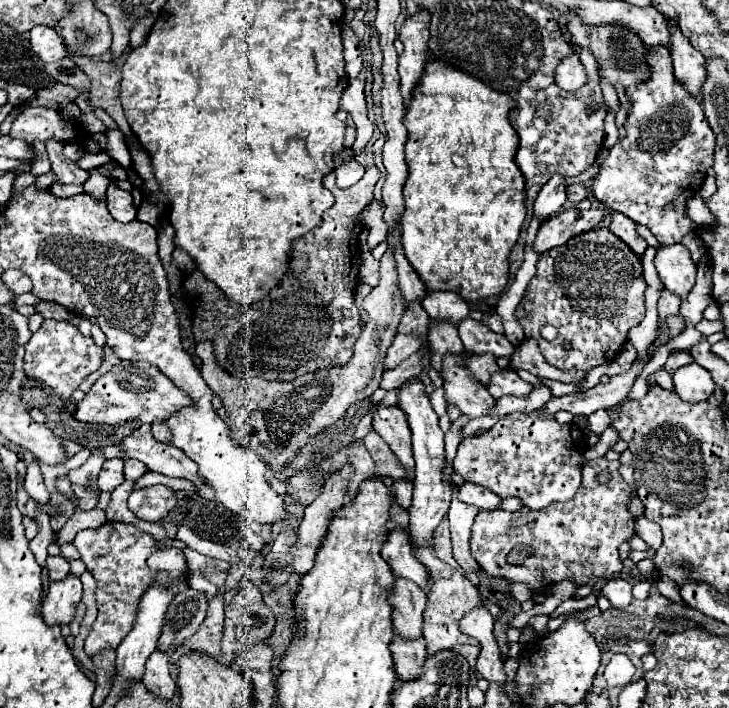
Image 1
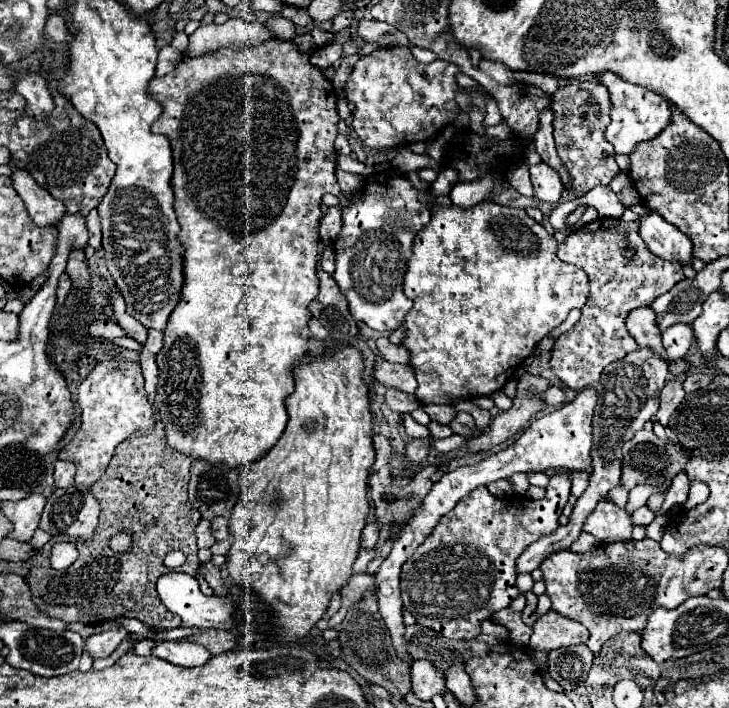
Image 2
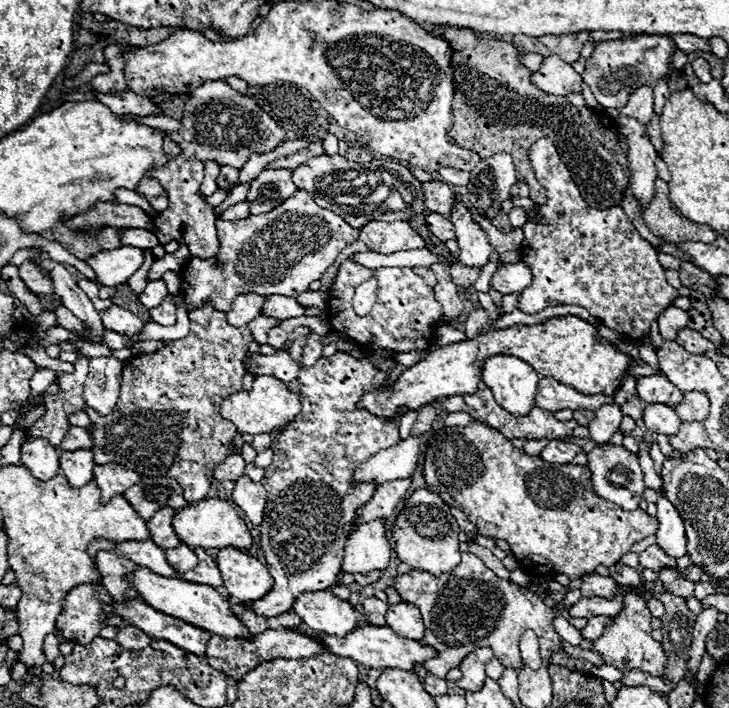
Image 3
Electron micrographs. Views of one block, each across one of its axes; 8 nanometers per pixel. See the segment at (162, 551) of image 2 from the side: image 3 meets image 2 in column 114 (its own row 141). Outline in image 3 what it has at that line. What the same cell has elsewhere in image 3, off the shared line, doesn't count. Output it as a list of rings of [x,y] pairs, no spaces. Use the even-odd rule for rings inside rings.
[[[434,26],[430,32],[442,36],[452,48],[454,108],[448,138],[480,154],[480,158],[496,152],[512,154],[518,180],[530,184],[530,200],[538,206],[546,202],[546,190],[534,178],[528,150],[536,140],[548,138],[562,148],[562,162],[580,186],[588,206],[598,210],[620,206],[630,180],[630,168],[626,152],[618,144],[614,118],[600,116],[586,106],[572,106],[564,96],[552,96],[534,86],[530,80],[532,72],[522,66],[518,50],[504,40],[482,38],[470,28],[452,26]]]

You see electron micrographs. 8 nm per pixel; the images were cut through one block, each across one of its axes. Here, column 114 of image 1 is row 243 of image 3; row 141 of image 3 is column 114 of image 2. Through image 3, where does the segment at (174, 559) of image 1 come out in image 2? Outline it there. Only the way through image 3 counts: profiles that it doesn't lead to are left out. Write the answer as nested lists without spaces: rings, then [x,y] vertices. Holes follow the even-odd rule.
[[[118,534],[110,540],[110,548],[116,550],[116,552],[126,552],[130,548],[130,534]]]

